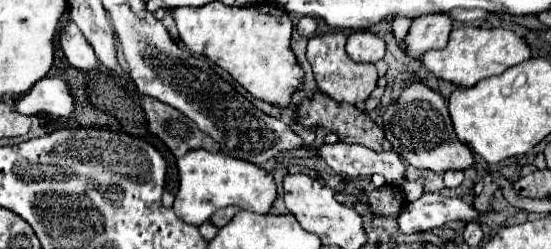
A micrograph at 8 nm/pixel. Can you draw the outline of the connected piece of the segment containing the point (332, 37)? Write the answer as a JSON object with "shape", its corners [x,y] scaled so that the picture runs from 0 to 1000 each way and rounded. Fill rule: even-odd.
{"shape":[[[610,120],[610,129],[592,129],[581,145],[566,145],[559,161],[559,201],[555,201],[555,233],[570,281],[577,353],[599,386],[610,410],[632,410],[632,418],[653,418],[661,410],[675,361],[682,353],[682,321],[686,321],[686,289],[679,257],[650,257],[642,241],[632,233],[628,201],[628,137]]]}

